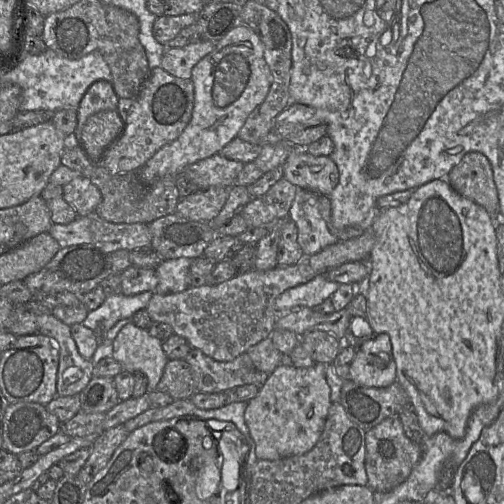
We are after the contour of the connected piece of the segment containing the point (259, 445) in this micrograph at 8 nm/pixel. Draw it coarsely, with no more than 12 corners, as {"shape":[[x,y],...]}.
{"shape":[[281,363],[248,401],[258,460],[302,455],[332,404],[326,366]]}

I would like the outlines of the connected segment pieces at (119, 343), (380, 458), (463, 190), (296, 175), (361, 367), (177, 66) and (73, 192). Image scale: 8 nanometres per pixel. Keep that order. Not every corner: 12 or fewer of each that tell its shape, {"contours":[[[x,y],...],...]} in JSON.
{"contours":[[[132,323],[110,355],[154,392],[168,358],[162,342]],[[398,416],[366,431],[367,486],[389,492],[422,456]],[[467,153],[445,179],[496,219],[490,162]],[[292,148],[284,178],[298,188],[330,196],[339,171],[329,156]],[[388,334],[357,349],[350,381],[384,388],[396,379]],[[211,41],[165,49],[160,67],[191,79],[194,66],[211,53]],[[79,175],[62,188],[77,216],[94,215],[102,196]]]}

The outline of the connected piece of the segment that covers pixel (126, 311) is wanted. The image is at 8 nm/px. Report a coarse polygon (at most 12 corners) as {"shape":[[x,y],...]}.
{"shape":[[151,291],[111,295],[81,324],[101,340],[118,321],[144,310]]}

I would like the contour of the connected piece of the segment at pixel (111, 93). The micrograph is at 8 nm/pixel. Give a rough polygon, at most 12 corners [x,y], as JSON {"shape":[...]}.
{"shape":[[98,80],[85,92],[77,111],[76,147],[85,154],[81,132],[87,118],[116,110],[111,82]]}

